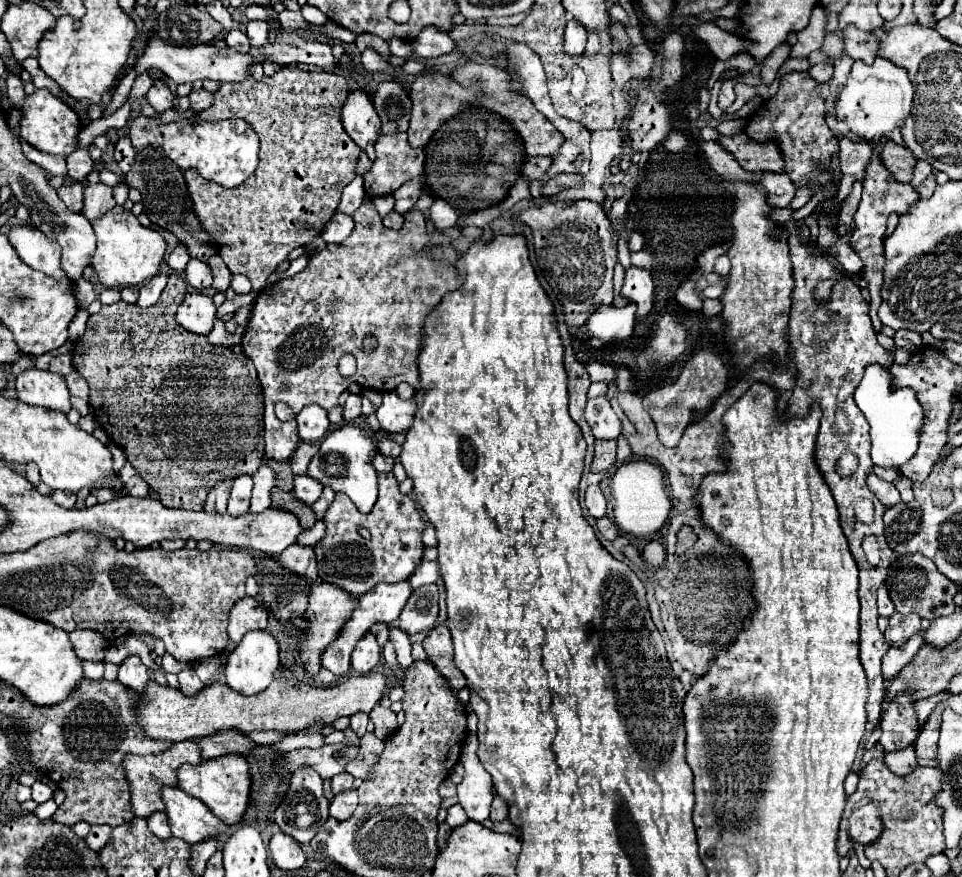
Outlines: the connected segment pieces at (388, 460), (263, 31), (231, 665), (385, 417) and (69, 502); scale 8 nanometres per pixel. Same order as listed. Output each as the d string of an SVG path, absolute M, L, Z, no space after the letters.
M377 453L375 459L373 459L373 467L375 467L379 473L389 473L389 471L393 471L393 465L395 465L395 459L393 459L393 457L387 457L387 455L381 455L381 453Z
M249 21L247 23L247 37L253 47L261 47L265 43L267 31L269 31L269 27L265 21Z
M251 631L241 639L241 643L235 647L235 651L229 655L225 665L225 679L227 685L241 695L257 695L267 689L267 685L275 679L279 669L279 647L277 639L269 635L267 631Z
M395 391L383 393L383 403L377 409L377 419L381 423L381 429L389 431L389 433L407 431L413 423L415 409L417 407L413 407L413 399L403 401L397 397Z
M55 491L55 493L51 495L51 499L53 499L57 505L65 507L65 509L73 509L73 507L75 507L75 501L77 501L77 497L75 497L73 493L69 493L69 491Z

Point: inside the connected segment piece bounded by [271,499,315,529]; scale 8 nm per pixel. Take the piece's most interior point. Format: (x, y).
(306, 517)

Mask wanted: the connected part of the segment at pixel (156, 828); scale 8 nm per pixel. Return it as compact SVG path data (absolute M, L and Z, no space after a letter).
M153 813L147 819L147 823L149 823L149 831L155 833L159 839L171 839L173 837L173 833L169 831L169 823L165 819L165 813Z

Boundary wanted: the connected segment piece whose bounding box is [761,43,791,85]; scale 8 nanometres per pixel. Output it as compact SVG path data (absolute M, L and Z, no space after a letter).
M783 43L783 45L775 47L775 49L765 57L763 67L761 67L761 83L763 83L763 85L771 85L771 83L773 83L773 79L775 79L775 75L777 75L777 69L779 69L781 63L789 57L789 51L791 51L791 47L789 47L787 43Z

